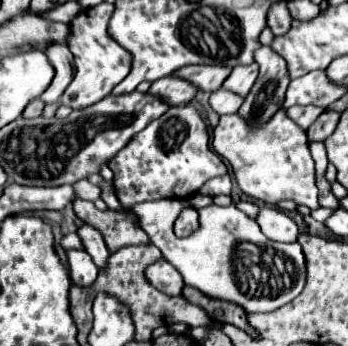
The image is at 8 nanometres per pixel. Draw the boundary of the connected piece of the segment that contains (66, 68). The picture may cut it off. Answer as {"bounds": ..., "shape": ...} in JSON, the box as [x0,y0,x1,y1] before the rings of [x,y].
{"bounds":[43,43,73,103],"shape":[[[51,43],[45,49],[45,55],[49,57],[51,65],[55,67],[55,77],[51,85],[47,87],[47,93],[43,93],[43,103],[55,103],[67,89],[67,85],[73,81],[73,53],[65,43]]]}

